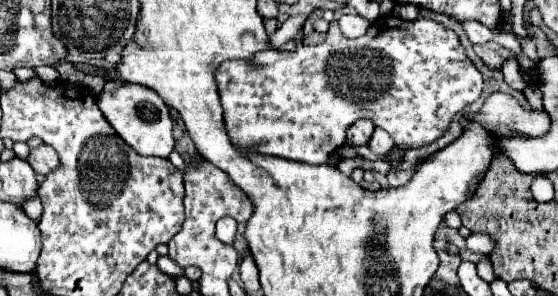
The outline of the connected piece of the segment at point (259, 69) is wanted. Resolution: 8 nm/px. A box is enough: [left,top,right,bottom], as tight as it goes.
[216,16,482,164]

